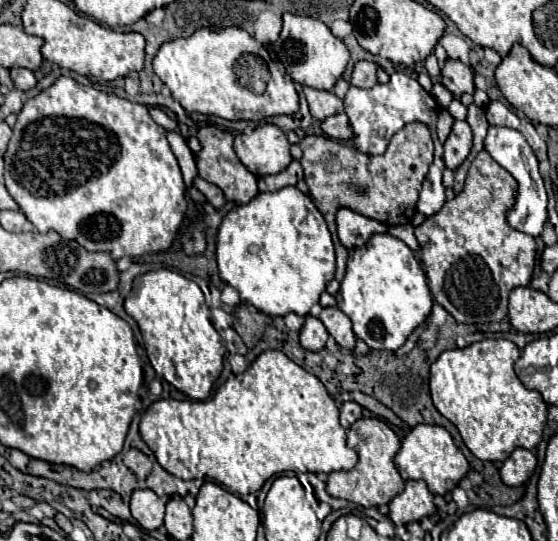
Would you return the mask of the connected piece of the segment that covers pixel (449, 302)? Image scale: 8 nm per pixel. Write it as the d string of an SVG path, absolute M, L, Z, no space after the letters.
M481 151L467 173L463 191L415 229L429 289L459 323L479 325L505 319L509 293L531 281L537 245L533 237L507 223L513 197L517 197L517 181L487 151Z

